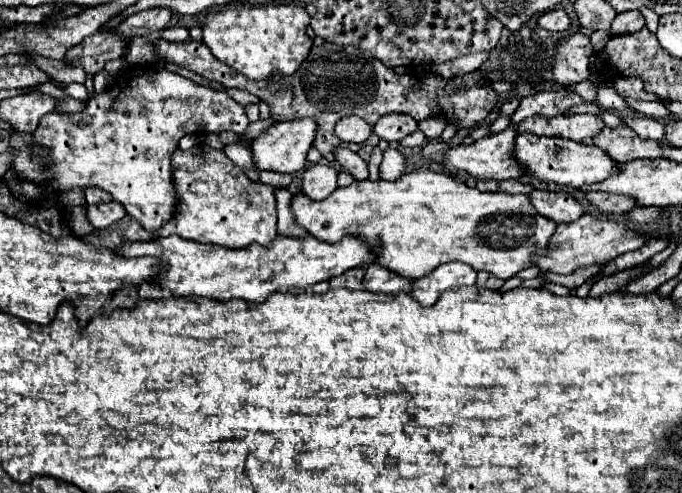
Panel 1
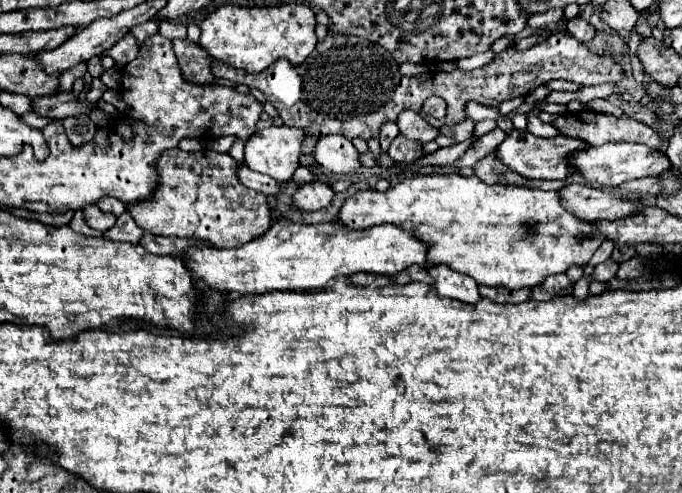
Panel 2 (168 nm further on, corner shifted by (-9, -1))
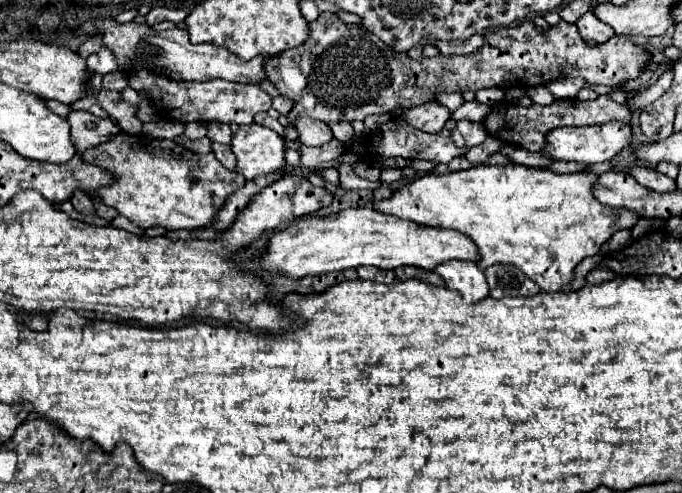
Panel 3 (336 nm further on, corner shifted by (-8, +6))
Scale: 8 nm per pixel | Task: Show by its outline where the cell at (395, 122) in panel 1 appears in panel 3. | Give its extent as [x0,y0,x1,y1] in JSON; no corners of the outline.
[402,102,450,134]

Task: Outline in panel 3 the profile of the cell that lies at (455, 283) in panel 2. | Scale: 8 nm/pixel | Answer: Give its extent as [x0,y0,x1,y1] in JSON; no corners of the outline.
[436,260,488,304]

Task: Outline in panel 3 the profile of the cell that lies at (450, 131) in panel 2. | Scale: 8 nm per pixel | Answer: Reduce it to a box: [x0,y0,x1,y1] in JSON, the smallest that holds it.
[452,100,490,122]

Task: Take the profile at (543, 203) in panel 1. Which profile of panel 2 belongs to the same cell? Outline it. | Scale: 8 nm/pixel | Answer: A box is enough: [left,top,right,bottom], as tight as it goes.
[559,183,643,221]

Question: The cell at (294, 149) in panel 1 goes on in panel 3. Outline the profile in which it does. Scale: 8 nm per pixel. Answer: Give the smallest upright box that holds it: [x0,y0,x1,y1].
[230,124,286,180]

